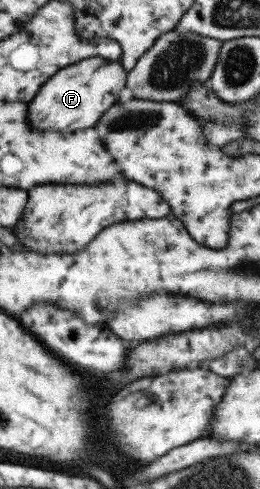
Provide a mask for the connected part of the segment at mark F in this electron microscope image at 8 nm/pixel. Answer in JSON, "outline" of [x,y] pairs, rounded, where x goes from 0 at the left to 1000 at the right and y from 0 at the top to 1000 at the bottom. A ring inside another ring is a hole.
{"outline":[[[381,117],[319,121],[204,149],[100,211],[104,245],[135,266],[188,266],[227,274],[273,274],[292,266],[350,262],[454,196],[477,178],[485,143],[458,125]]]}

